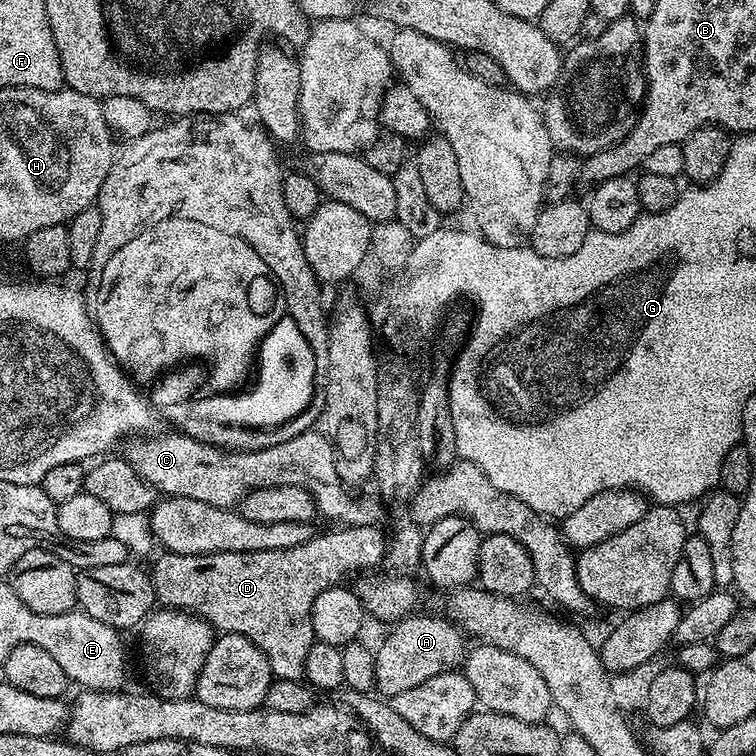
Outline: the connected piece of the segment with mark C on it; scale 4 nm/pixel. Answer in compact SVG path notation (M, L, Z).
M180 430L169 431L165 436L148 434L143 438L132 438L126 444L128 464L165 497L194 498L210 506L235 509L245 496L259 488L294 486L306 490L316 503L317 513L333 520L336 526L376 524L386 511L379 499L364 500L359 504L348 493L351 492L349 485L344 484L338 474L336 450L319 430L309 430L286 442L278 442L278 446L266 446L253 452L230 452L224 446L215 448L212 444L203 444L195 440L200 439L195 435Z

